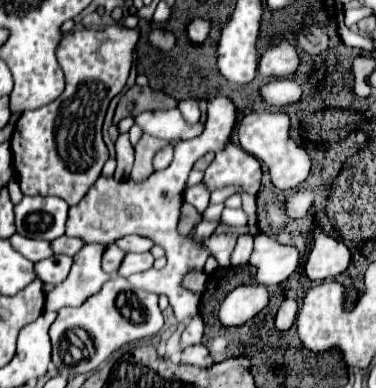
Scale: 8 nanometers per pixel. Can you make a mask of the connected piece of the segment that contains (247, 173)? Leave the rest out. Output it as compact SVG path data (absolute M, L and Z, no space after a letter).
M230 139L226 141L224 149L216 153L214 161L204 173L204 183L210 191L224 187L224 185L238 185L244 191L256 195L262 181L262 167L256 157L242 151Z

